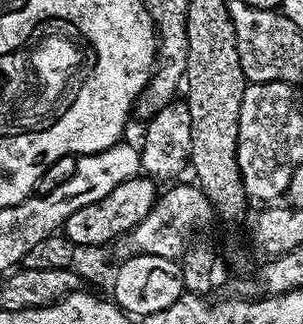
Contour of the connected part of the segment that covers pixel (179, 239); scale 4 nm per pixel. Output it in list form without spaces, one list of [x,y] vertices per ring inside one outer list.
[[[185,183],[160,194],[154,209],[131,231],[118,240],[124,256],[156,255],[178,260],[184,247],[192,240],[196,227],[207,226],[215,219],[213,204],[196,184]]]

